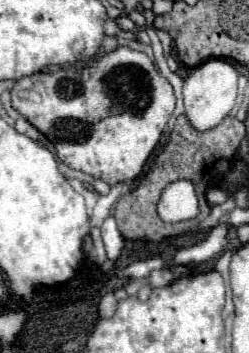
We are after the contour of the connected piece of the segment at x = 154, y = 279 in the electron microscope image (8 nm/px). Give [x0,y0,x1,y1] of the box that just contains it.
[147,269,173,287]

